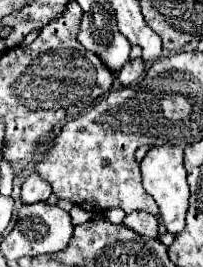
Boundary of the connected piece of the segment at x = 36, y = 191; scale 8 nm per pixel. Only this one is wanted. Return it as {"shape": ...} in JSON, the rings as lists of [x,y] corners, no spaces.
{"shape":[[[32,174],[24,180],[22,184],[22,202],[24,204],[36,204],[36,202],[46,202],[48,196],[52,194],[50,184],[40,178],[38,174]]]}

